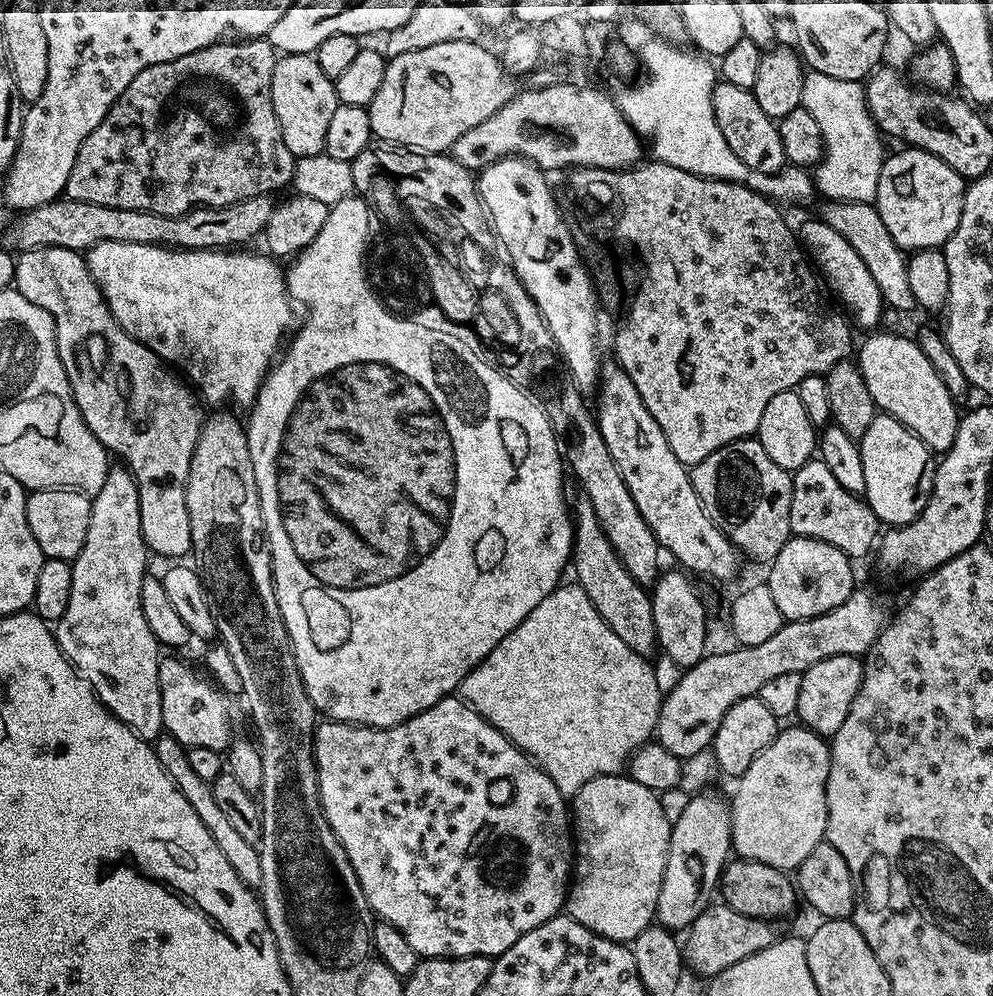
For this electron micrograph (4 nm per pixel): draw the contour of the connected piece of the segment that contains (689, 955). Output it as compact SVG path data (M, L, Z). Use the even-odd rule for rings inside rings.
M723 902L710 904L687 929L688 936L684 938L682 946L685 967L703 978L714 977L734 963L772 944L776 939L772 928L769 921L744 915Z

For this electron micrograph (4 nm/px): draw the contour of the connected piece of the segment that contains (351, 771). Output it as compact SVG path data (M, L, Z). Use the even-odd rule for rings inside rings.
M459 695L443 696L432 708L419 712L417 716L412 716L398 726L390 726L389 728L365 728L363 724L344 724L340 720L325 719L323 722L317 723L316 731L312 737L312 753L316 759L320 805L326 814L326 822L330 822L330 830L334 830L338 842L342 842L342 850L346 850L346 858L350 858L350 866L354 866L354 874L358 874L358 882L362 886L362 894L366 894L366 902L381 921L393 924L401 932L402 937L410 942L410 946L414 948L420 958L429 956L491 956L495 958L501 956L506 950L510 950L510 946L514 946L514 942L518 942L518 938L522 938L522 934L542 926L542 922L557 915L565 907L570 873L574 867L574 832L570 827L570 808L566 803L566 798L532 757L527 756L521 748L510 743L497 728L490 726L490 722L486 722L486 718L482 718L469 704L461 700Z

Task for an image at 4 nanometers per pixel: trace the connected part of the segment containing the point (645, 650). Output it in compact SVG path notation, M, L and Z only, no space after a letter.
M582 494L577 495L576 504L574 500L571 563L574 568L576 564L575 583L590 598L590 602L594 602L594 610L598 610L598 614L602 614L606 626L610 626L610 630L614 630L614 634L618 634L618 638L622 638L622 642L626 642L626 646L630 646L630 650L634 650L645 658L651 657L651 652L655 653L658 645L656 643L654 610L652 609L649 589L641 586L634 578L630 578L630 574L626 570L626 566L622 566L614 546L610 546L610 538L606 538L606 530L602 530L602 522L598 522L598 514L594 514L594 506L590 506L590 502Z

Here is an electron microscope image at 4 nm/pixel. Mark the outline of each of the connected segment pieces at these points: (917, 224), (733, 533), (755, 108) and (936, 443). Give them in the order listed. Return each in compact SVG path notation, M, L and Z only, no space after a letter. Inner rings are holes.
M904 146L885 159L882 166L882 174L878 174L878 194L874 201L878 214L890 230L890 238L899 246L901 252L911 254L927 248L943 249L944 244L958 230L958 222L962 218L964 209L964 190L966 181L959 176L942 158L938 158L929 152L923 152L921 148Z
M759 439L735 440L714 450L714 454L694 465L690 475L706 514L726 534L736 551L747 559L749 556L752 560L771 562L792 536L792 477L762 450Z
M717 83L712 89L712 105L716 125L718 130L722 130L722 138L726 138L726 146L730 146L730 150L734 150L738 158L742 158L742 162L751 172L774 174L785 168L786 161L777 121L768 116L762 106L758 106L758 98L751 88Z
M880 331L864 336L866 338L860 348L860 360L858 359L861 376L873 402L877 409L905 424L933 453L948 452L961 417L961 413L956 412L957 401L950 390L942 386L942 378L938 378L934 366L930 366L930 358L922 354L915 339L907 340L904 336Z

